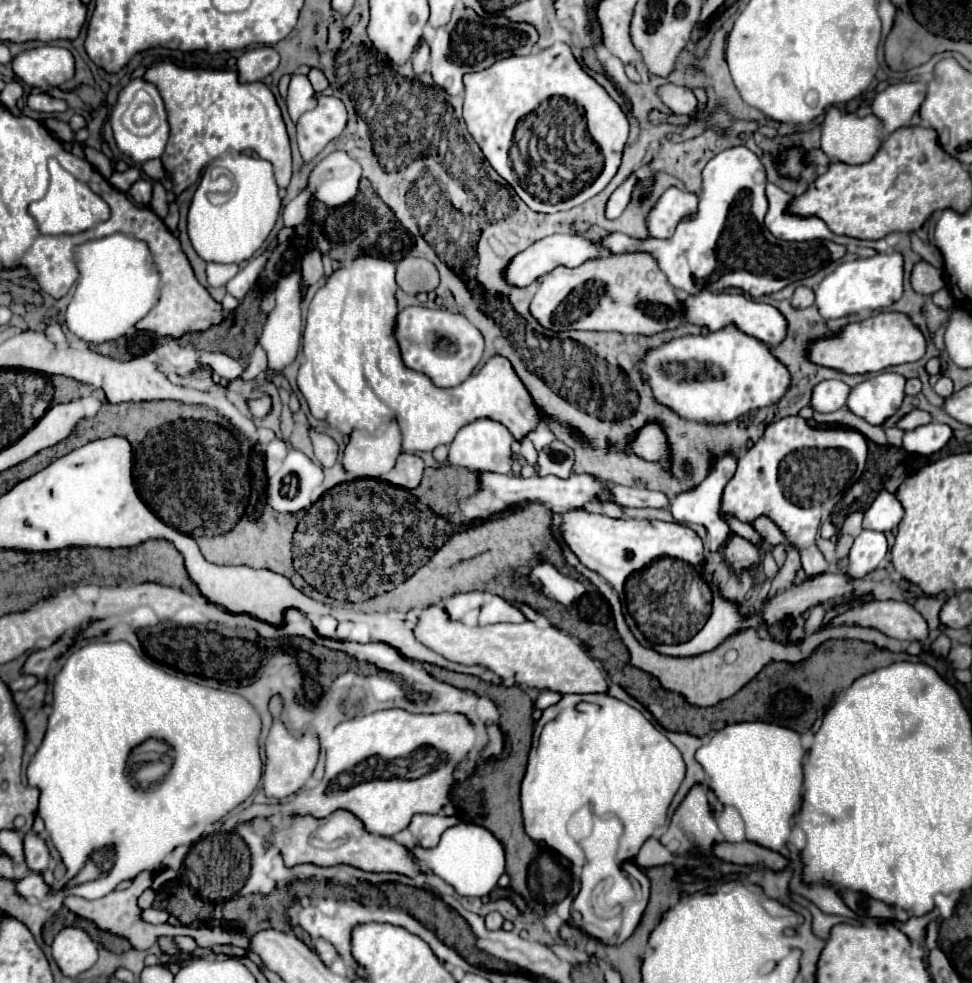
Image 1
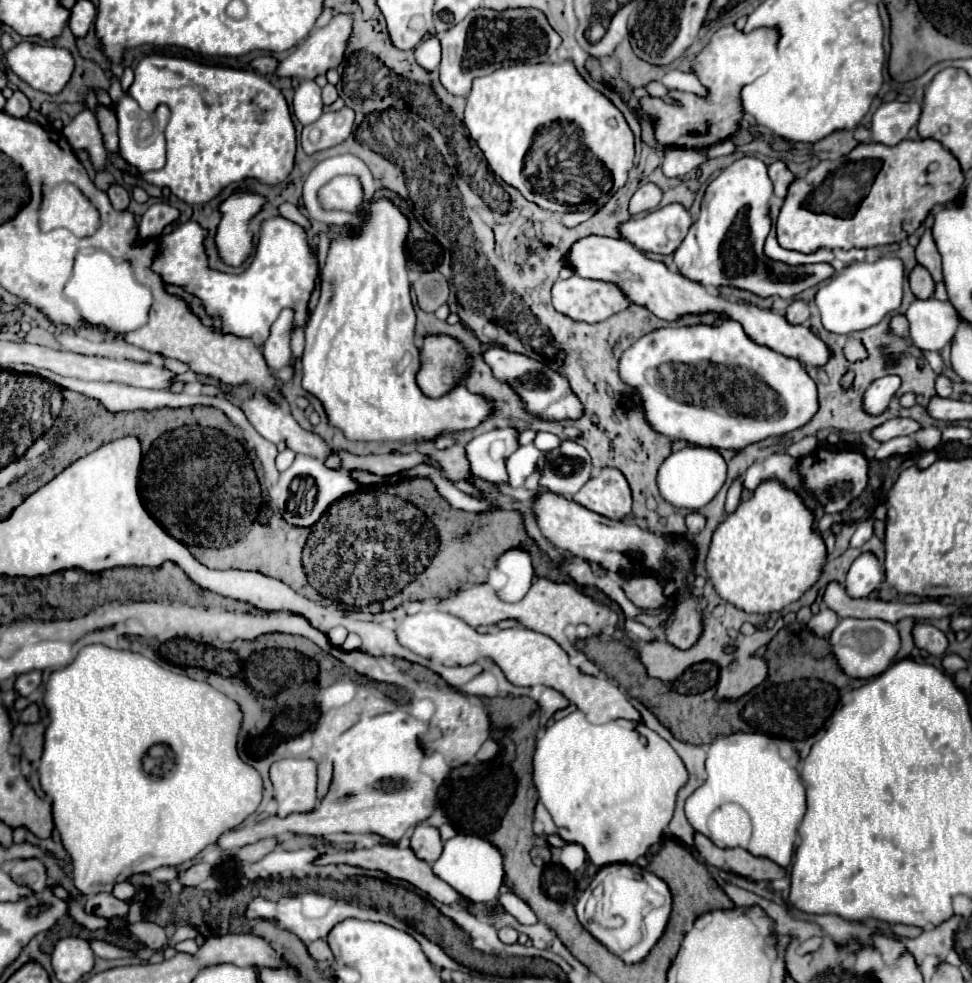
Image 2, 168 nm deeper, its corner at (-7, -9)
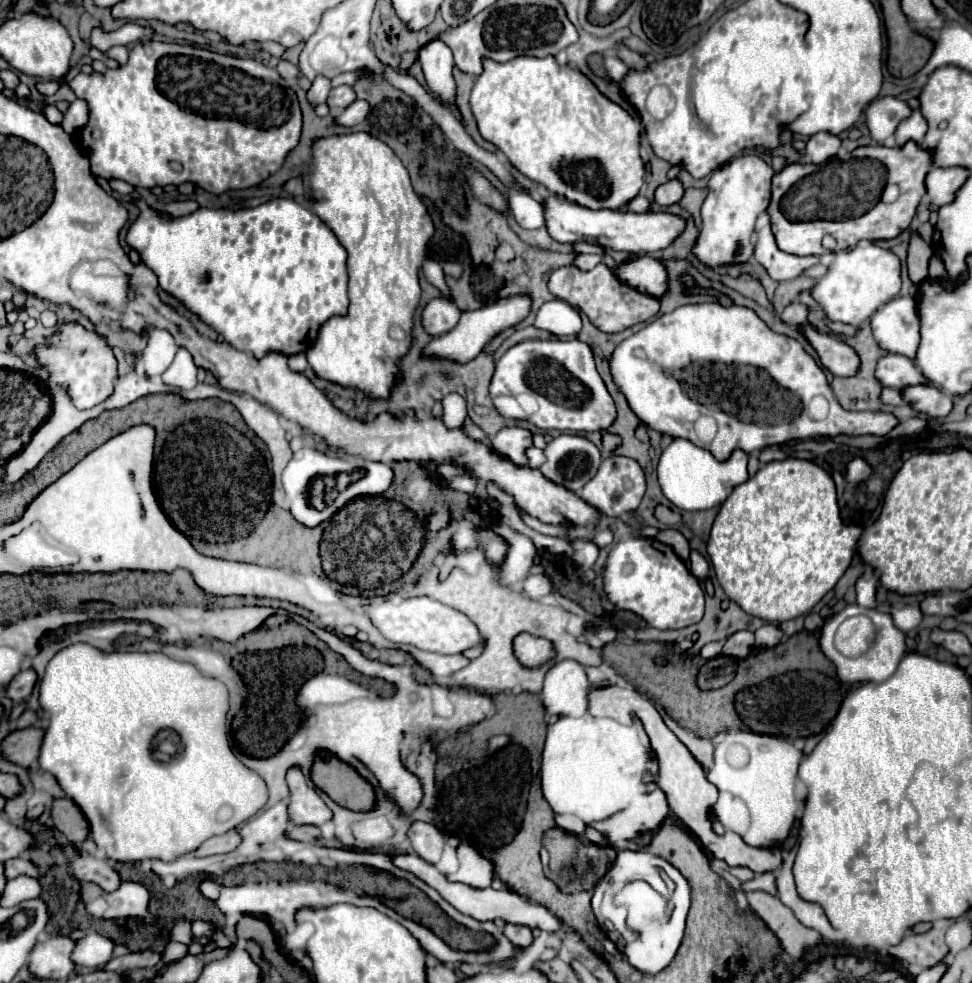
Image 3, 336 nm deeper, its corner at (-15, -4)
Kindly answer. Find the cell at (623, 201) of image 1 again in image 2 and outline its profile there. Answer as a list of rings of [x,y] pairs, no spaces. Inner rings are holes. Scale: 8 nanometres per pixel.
[[[642,184],[636,194],[630,200],[630,212],[632,214],[640,214],[640,212],[648,212],[654,210],[662,200],[662,190],[656,184]]]

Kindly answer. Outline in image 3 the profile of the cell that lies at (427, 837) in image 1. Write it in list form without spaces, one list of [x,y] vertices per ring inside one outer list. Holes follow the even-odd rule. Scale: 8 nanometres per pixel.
[[[414,821],[408,829],[408,839],[412,843],[412,849],[428,863],[438,863],[442,849],[444,849],[444,833],[424,821]]]

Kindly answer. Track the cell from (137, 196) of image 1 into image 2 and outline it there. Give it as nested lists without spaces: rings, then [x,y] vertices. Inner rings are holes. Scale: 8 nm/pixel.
[[[152,204],[144,212],[144,216],[138,224],[136,244],[142,244],[144,240],[150,240],[150,238],[158,238],[168,224],[178,220],[178,216],[180,216],[180,212],[176,208],[172,208],[170,204]]]

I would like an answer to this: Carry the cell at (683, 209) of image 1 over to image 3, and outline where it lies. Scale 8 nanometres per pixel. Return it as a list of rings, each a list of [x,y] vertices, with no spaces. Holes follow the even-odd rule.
[[[550,195],[544,201],[544,205],[546,205],[544,207],[546,229],[560,243],[586,241],[586,243],[594,243],[594,245],[612,247],[616,251],[658,253],[658,251],[670,247],[686,229],[686,221],[674,213],[652,213],[652,211],[630,213],[630,211],[612,211],[612,209],[592,211],[588,207],[580,207],[562,197],[556,197],[556,195]]]

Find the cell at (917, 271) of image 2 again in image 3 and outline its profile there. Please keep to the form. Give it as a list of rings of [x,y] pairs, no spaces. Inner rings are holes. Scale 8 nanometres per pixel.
[[[914,235],[908,249],[908,275],[914,285],[920,285],[922,281],[928,279],[928,261],[932,255],[934,255],[932,245]]]

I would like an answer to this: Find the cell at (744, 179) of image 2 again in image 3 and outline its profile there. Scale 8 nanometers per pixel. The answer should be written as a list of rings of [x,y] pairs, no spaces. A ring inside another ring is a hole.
[[[742,155],[730,159],[726,165],[716,169],[708,181],[708,197],[702,205],[702,229],[692,247],[692,255],[706,267],[742,265],[754,255],[752,233],[756,219],[770,203],[770,179],[774,169],[758,155]]]

